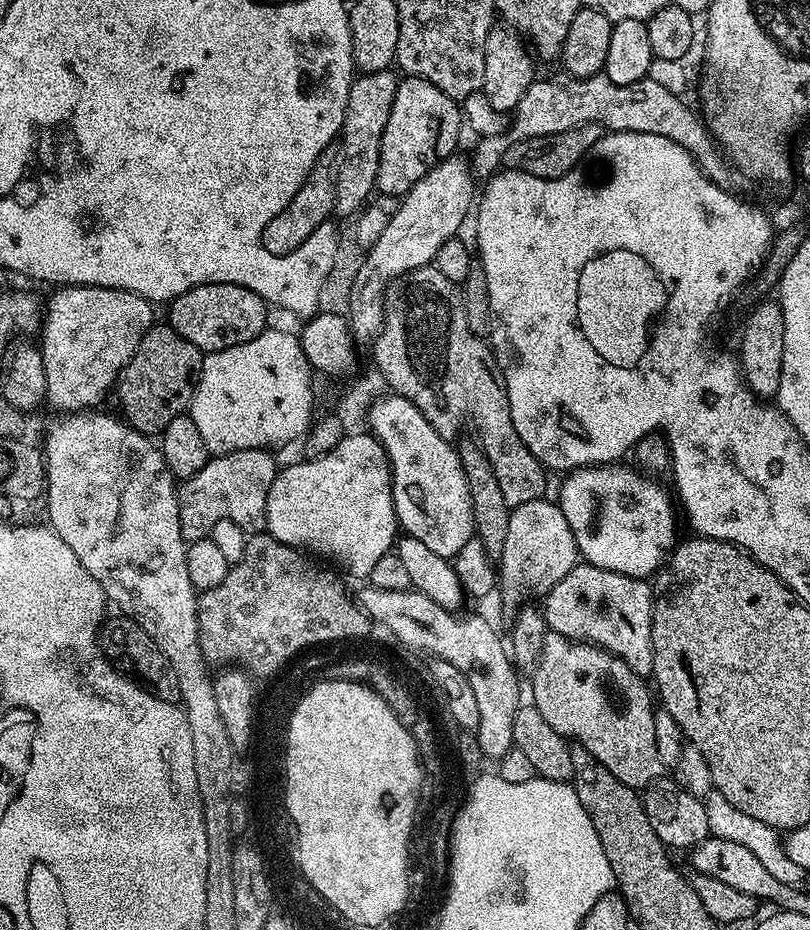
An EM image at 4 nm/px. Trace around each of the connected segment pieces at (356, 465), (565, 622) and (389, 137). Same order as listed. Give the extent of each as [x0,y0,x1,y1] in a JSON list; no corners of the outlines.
[[266,432,398,578],[542,562,654,677],[376,75,462,197]]

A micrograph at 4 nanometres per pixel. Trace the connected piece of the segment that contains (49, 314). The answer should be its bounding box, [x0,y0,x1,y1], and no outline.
[38,286,153,414]

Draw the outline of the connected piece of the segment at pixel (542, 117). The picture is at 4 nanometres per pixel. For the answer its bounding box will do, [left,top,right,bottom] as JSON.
[470,74,734,186]

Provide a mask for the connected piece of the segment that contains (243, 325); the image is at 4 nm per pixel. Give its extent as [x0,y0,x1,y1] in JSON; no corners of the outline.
[167,284,269,354]

